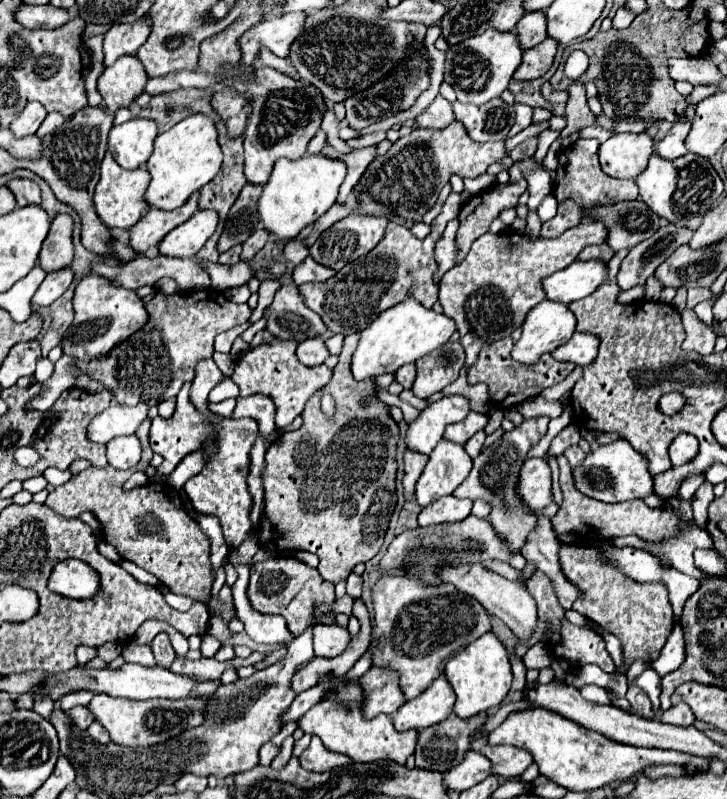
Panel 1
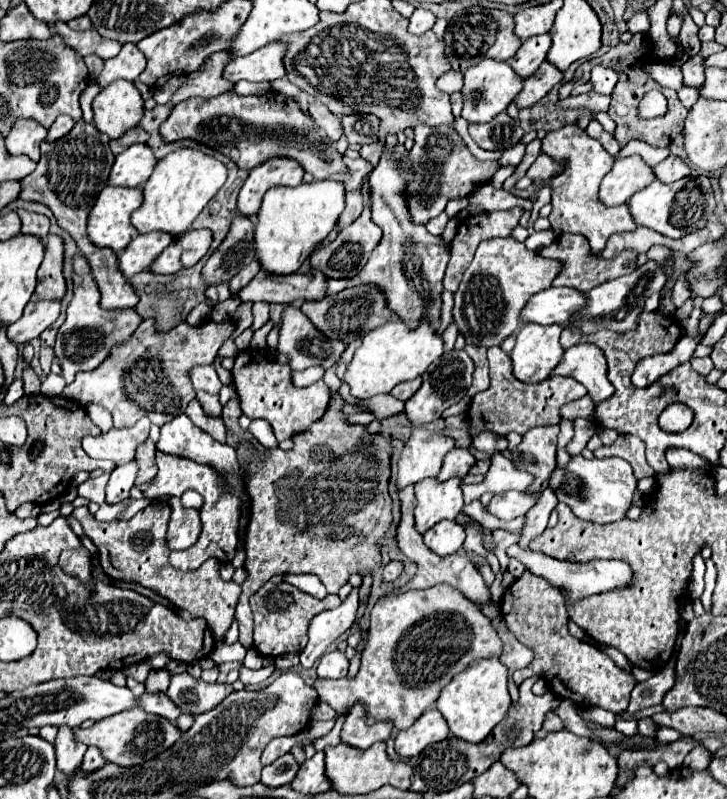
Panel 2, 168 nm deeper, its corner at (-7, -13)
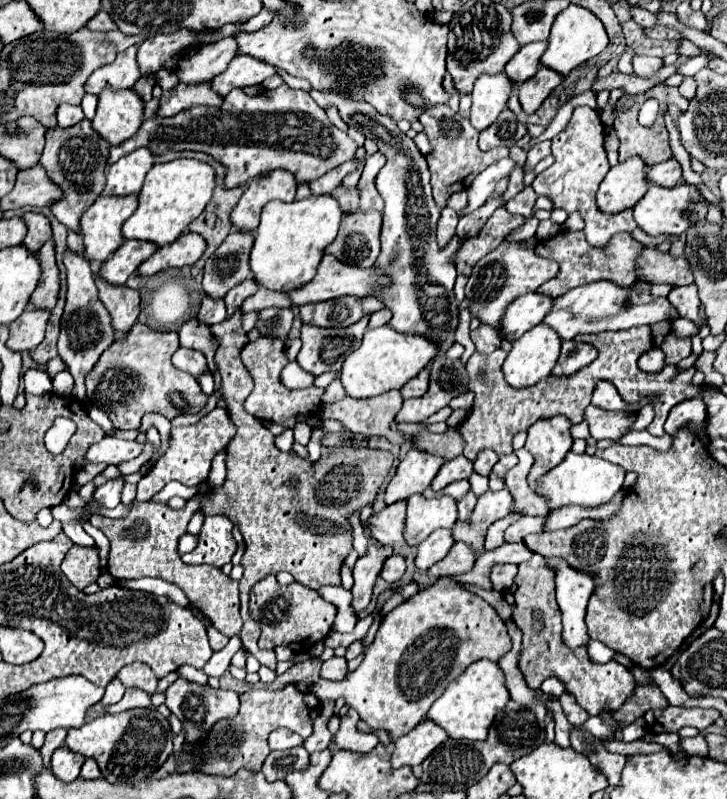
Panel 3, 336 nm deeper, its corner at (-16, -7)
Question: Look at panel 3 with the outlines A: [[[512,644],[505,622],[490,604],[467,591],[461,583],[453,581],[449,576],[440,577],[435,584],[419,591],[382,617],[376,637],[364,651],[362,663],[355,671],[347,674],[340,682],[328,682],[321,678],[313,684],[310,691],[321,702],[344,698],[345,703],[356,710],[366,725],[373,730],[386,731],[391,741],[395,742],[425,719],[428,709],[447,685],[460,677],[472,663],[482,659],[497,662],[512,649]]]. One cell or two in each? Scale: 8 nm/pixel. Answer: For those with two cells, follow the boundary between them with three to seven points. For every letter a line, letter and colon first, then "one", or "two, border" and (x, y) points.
A: one

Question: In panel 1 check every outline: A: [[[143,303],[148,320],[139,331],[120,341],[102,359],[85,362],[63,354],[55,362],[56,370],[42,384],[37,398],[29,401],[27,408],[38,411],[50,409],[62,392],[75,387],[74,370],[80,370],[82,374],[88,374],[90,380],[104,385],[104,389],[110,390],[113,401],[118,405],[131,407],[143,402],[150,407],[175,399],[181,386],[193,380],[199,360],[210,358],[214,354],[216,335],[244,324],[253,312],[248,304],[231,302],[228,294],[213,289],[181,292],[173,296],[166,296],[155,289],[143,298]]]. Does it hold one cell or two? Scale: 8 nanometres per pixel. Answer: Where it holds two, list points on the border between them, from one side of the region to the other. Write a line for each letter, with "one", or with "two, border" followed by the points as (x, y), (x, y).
A: one

